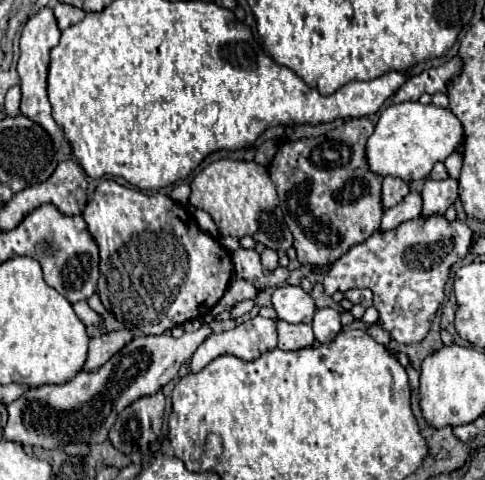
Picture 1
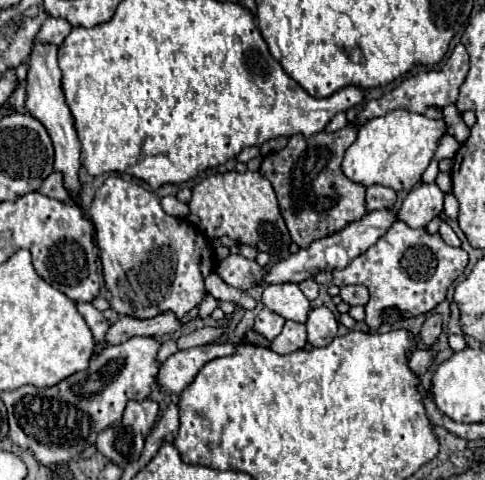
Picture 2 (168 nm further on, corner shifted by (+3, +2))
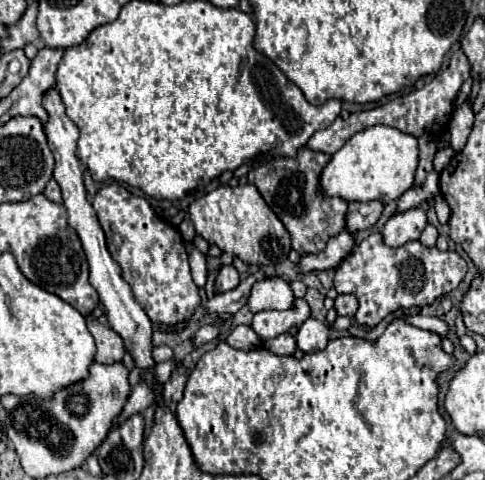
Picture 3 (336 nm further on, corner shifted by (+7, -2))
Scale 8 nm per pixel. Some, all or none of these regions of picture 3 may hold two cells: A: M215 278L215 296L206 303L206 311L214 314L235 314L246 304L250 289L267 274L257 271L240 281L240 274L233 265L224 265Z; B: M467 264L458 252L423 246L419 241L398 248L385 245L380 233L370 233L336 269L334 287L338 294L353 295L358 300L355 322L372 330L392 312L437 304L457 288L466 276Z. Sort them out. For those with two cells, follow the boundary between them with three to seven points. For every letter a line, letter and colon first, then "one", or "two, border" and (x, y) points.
A: two, border (240, 281), (232, 289), (215, 294)
B: one

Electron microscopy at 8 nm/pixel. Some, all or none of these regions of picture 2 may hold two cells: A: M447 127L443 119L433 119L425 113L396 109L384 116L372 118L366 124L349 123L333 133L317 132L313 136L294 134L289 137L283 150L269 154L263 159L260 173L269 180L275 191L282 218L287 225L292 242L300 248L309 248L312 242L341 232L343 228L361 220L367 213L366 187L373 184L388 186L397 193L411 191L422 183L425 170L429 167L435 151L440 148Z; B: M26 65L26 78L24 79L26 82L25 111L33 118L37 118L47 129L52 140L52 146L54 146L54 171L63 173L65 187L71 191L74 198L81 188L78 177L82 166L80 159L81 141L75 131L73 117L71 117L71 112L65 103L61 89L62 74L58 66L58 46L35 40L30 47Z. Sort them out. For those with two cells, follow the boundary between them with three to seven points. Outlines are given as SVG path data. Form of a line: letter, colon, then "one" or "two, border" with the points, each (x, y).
A: two, border (359, 126), (356, 138), (344, 152), (341, 170), (350, 179), (361, 183), (365, 187)
B: one

